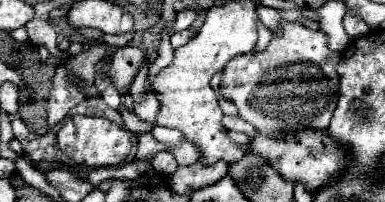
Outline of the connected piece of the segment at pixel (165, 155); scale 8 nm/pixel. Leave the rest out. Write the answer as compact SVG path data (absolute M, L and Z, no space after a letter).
M158 152L154 156L152 164L154 164L154 170L158 174L164 174L164 176L168 176L170 172L174 172L178 168L178 162L176 162L176 158L170 152Z

